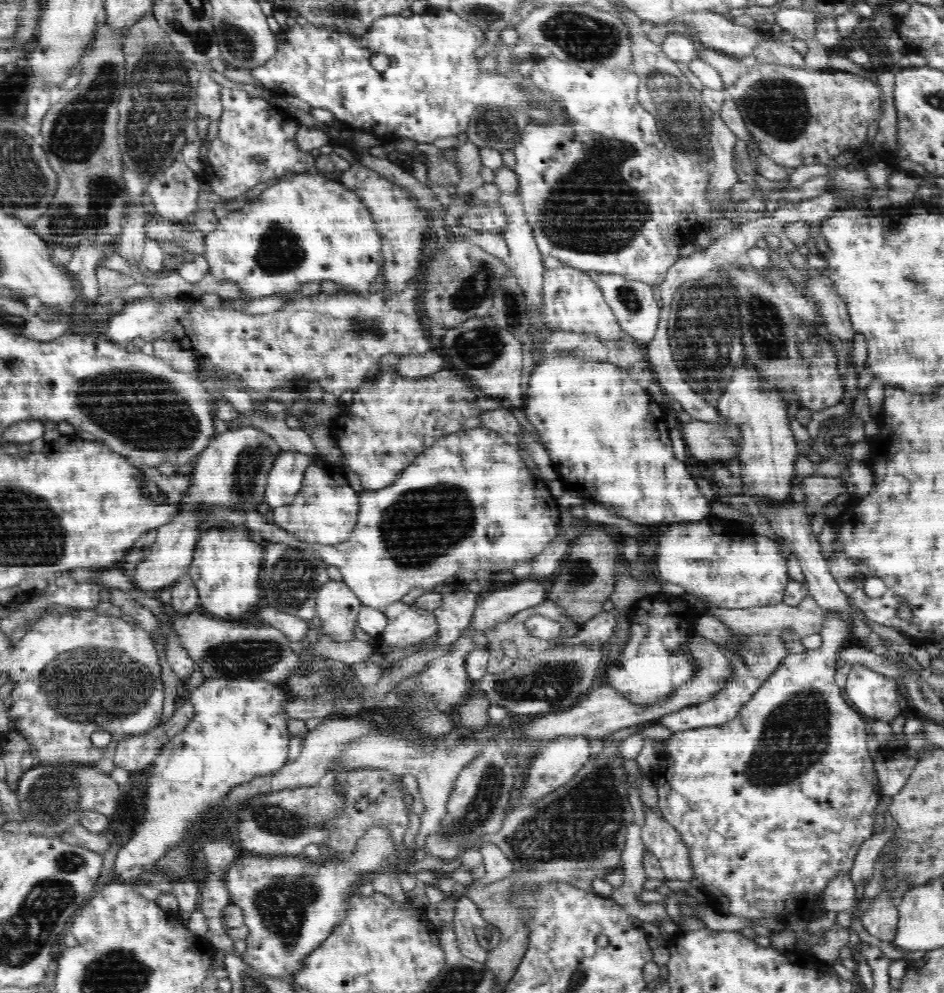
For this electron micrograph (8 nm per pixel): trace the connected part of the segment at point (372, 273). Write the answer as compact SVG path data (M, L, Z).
M312 171L285 175L281 177L276 184L272 184L272 186L268 186L263 192L260 192L260 194L254 197L252 202L246 204L244 208L233 210L232 214L228 212L223 219L218 220L214 232L205 234L203 256L206 261L208 261L208 265L210 265L210 273L214 273L216 278L235 282L240 290L242 290L242 300L294 293L298 291L303 284L314 282L314 280L333 280L339 285L341 290L357 291L365 294L370 290L370 285L376 280L376 276L380 274L383 261L380 235L376 230L374 219L368 207L362 203L362 199L358 198L358 195L354 194L351 190L348 190L340 181L331 180L324 175L320 175L320 172L313 173Z

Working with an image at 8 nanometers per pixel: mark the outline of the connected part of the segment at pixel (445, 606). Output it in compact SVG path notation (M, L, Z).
M452 579L433 588L434 592L442 595L442 602L434 610L438 616L438 633L435 638L423 643L427 643L427 648L453 644L470 625L477 602L482 595L471 592L466 586L464 580L456 582L456 579Z

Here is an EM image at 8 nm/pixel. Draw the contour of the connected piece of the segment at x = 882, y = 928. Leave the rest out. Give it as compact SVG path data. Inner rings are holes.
M883 892L871 899L870 907L860 917L864 930L884 942L891 942L897 933L899 910L892 906L891 893Z

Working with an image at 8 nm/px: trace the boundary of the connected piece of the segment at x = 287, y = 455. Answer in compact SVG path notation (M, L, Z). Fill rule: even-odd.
M280 449L268 474L265 502L271 509L287 506L303 488L303 476L311 458L296 449Z

